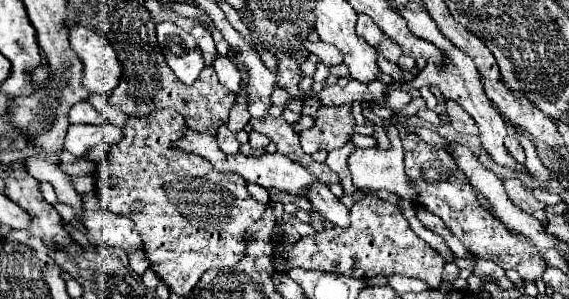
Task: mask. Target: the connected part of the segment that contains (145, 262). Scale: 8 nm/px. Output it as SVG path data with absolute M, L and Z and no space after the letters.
M139 247L139 249L135 249L135 251L129 253L129 265L131 265L131 269L133 269L137 275L143 275L143 273L145 273L145 269L149 267L149 259L147 259L143 247Z

